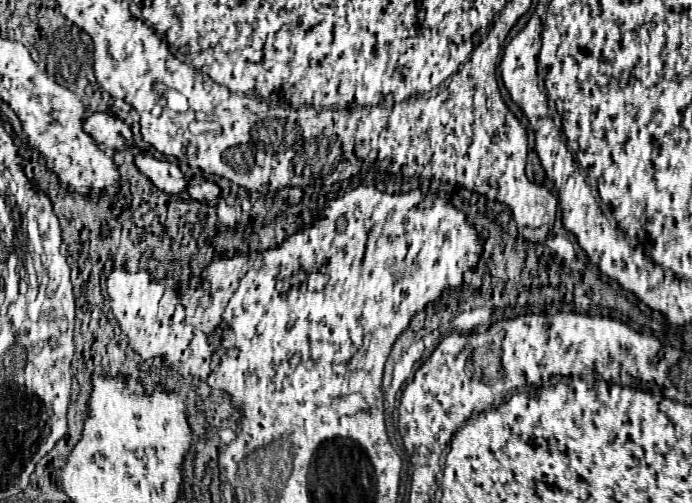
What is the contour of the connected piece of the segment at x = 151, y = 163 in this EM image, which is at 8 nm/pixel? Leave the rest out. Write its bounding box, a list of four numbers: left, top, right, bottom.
[136,155,188,197]

